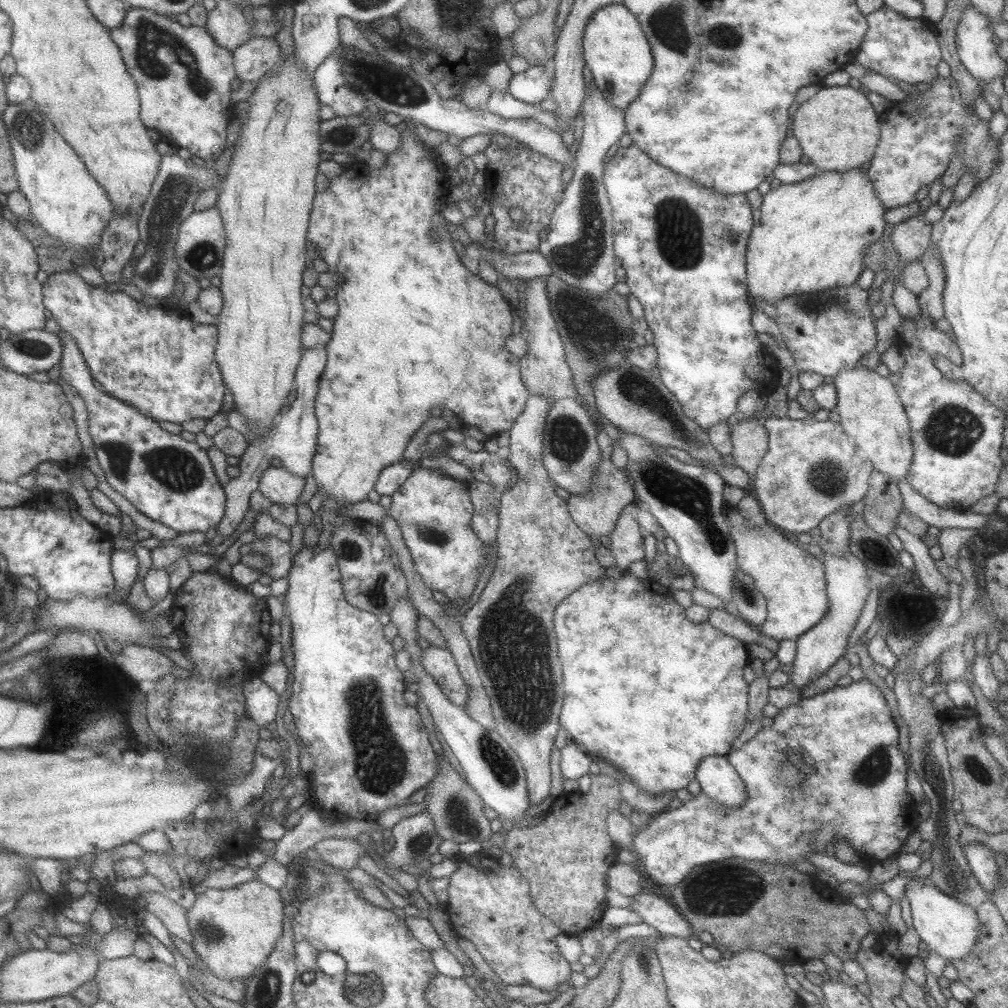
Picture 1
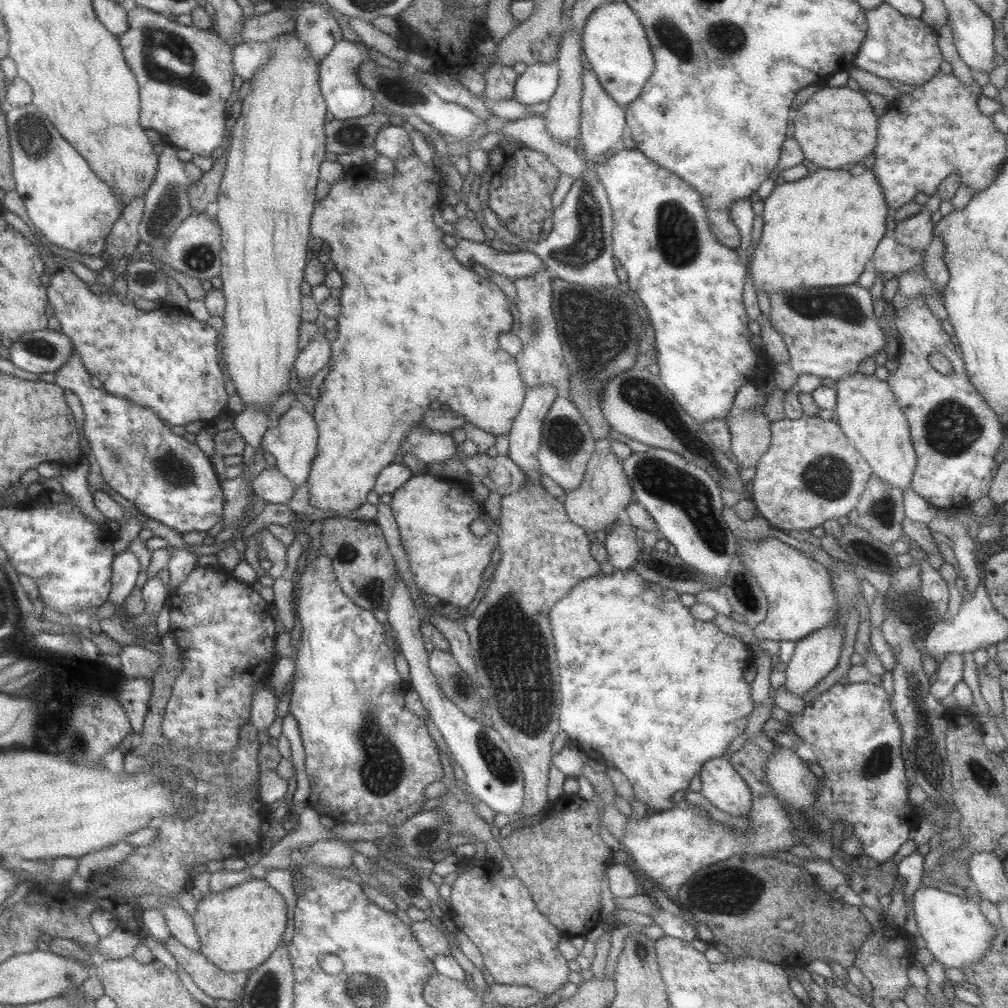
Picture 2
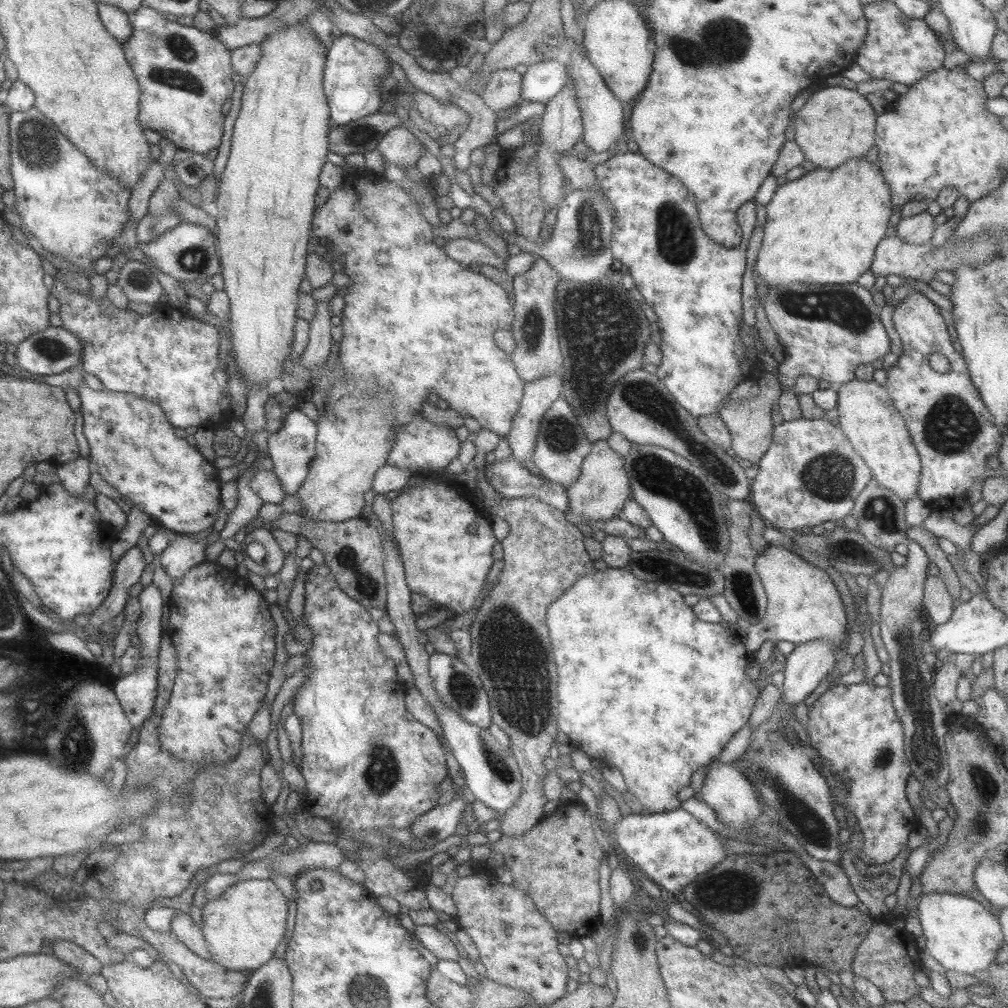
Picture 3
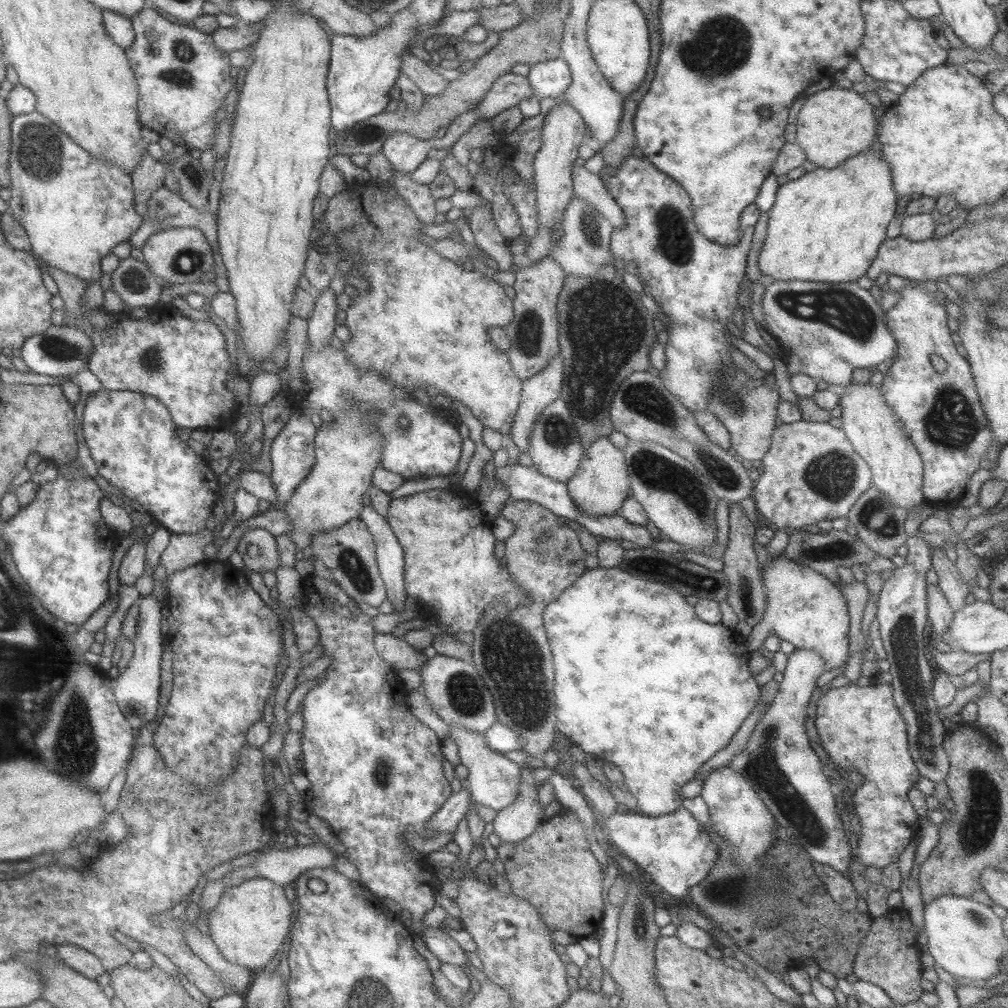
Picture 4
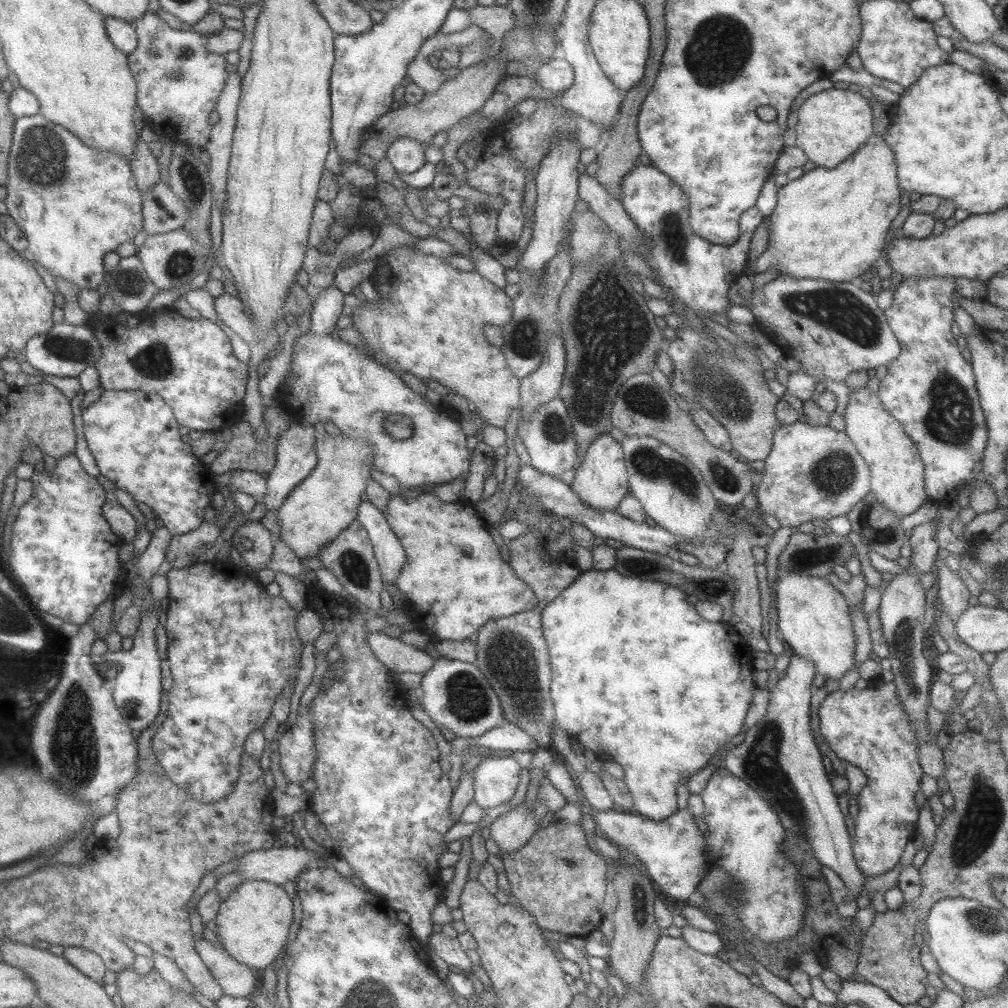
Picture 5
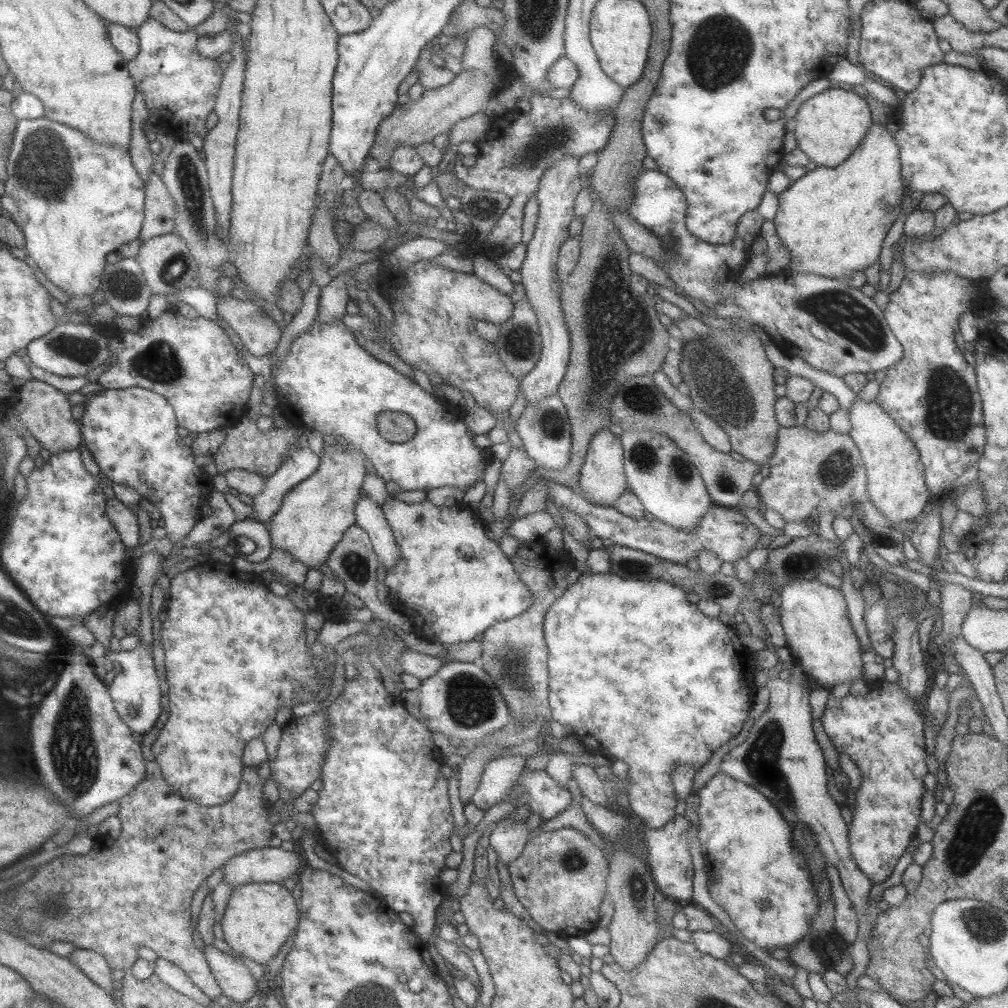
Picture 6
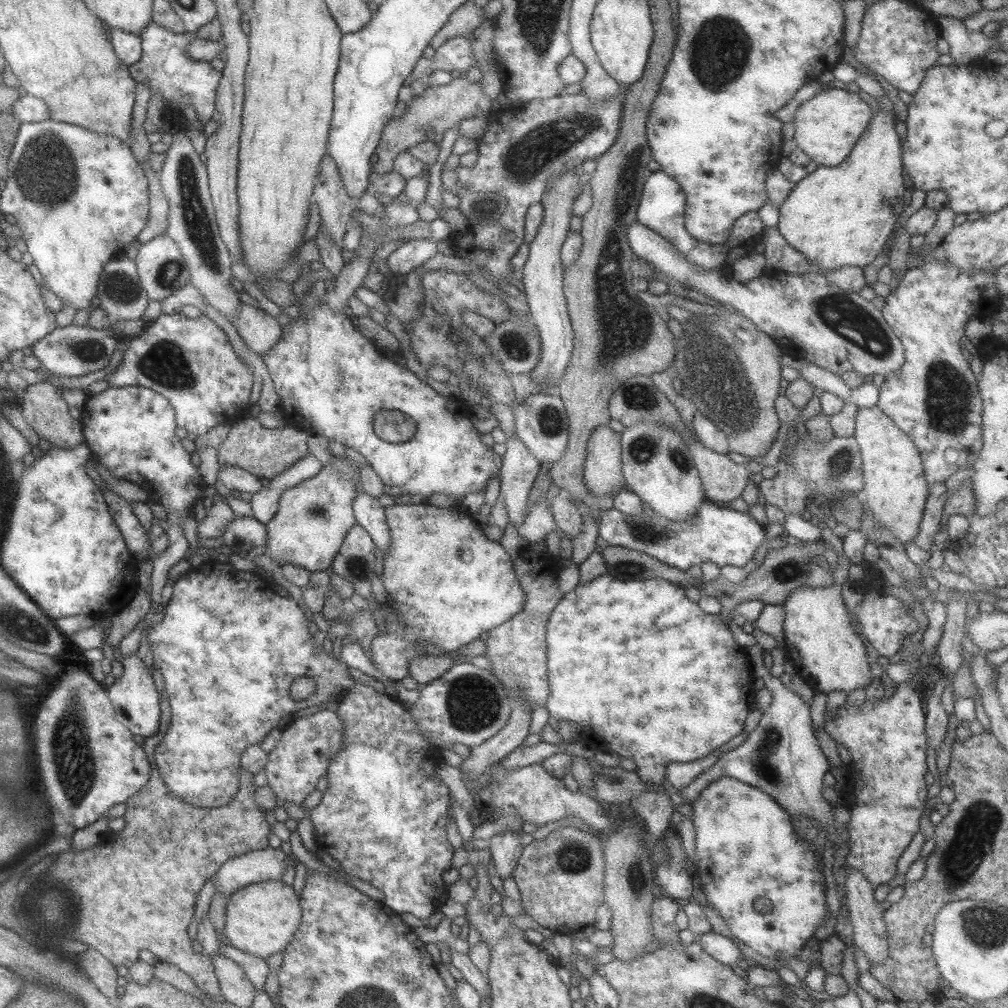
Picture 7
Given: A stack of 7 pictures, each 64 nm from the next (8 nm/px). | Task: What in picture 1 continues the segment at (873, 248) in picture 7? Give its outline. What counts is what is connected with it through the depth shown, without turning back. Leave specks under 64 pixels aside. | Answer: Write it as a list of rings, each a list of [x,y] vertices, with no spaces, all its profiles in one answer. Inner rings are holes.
[[[860,168],[845,172],[818,171],[801,182],[780,184],[762,197],[760,224],[754,225],[745,246],[746,292],[755,299],[755,306],[761,304],[760,300],[773,304],[789,295],[855,284],[865,268],[865,250],[879,242],[885,231],[886,209]]]

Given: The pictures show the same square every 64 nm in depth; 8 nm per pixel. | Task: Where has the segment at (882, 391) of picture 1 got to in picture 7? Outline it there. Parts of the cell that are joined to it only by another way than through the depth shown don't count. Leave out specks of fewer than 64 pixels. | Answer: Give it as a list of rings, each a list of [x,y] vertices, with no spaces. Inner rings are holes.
[[[877,406],[857,407],[853,437],[860,448],[866,510],[901,544],[913,541],[929,495],[919,451],[913,441]]]

